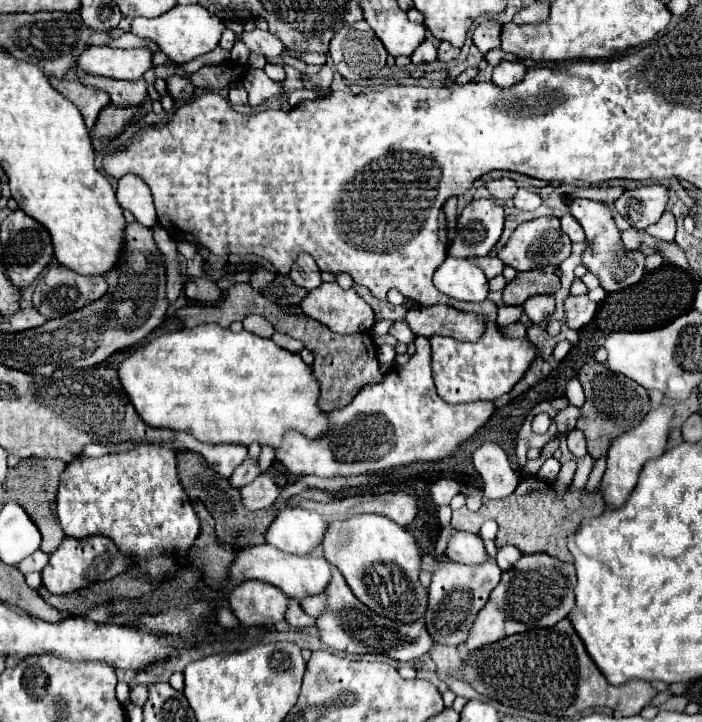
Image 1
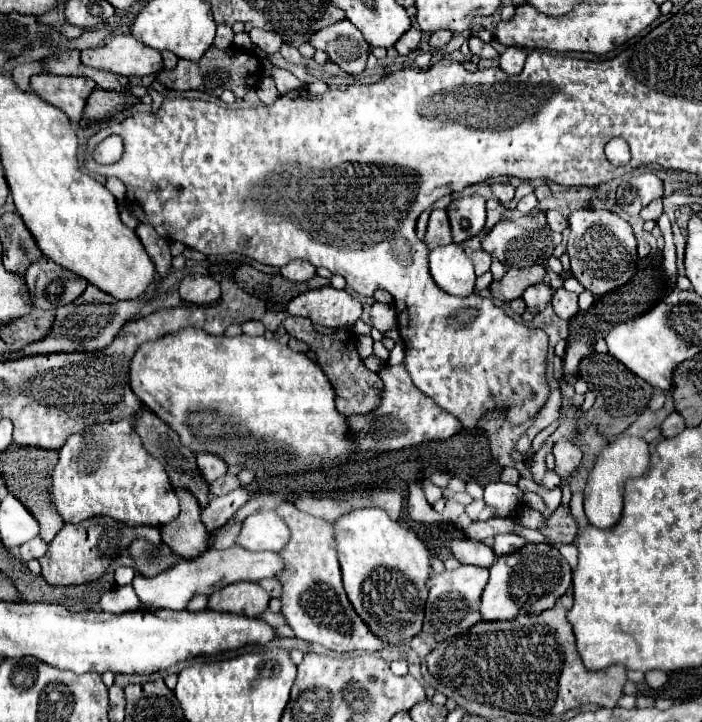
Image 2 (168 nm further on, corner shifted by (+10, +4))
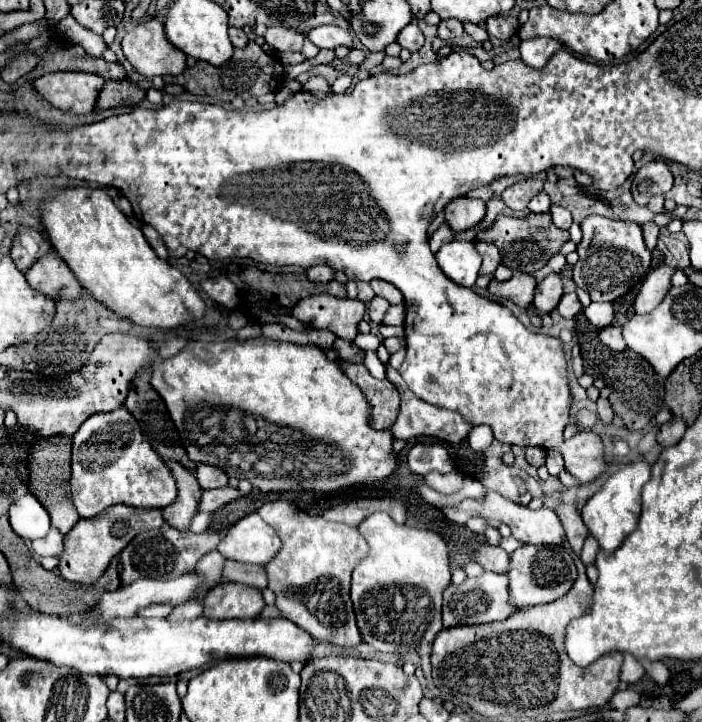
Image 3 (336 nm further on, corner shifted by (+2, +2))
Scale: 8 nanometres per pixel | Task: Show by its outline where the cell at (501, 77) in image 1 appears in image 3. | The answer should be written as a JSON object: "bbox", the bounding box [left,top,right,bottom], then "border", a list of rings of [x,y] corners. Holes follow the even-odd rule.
{"bbox":[520,37,562,69],"border":[[[538,37],[538,39],[528,39],[520,43],[520,59],[534,69],[544,67],[544,63],[552,57],[552,53],[556,53],[562,45],[558,41],[548,41],[548,37]]]}

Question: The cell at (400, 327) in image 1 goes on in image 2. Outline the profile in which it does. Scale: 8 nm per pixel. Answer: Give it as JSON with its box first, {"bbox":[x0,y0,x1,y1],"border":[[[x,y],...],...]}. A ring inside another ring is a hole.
{"bbox":[370,301,396,333],"border":[[[376,301],[370,307],[370,321],[372,321],[374,329],[378,329],[380,333],[386,333],[388,329],[392,329],[396,325],[396,311],[394,311],[394,307]]]}

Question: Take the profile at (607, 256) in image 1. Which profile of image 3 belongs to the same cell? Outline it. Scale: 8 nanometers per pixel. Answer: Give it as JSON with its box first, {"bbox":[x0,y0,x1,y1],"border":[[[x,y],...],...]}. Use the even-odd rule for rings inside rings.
{"bbox":[574,215,650,301],"border":[[[588,215],[580,227],[584,237],[578,243],[580,261],[574,265],[574,281],[590,293],[592,301],[614,301],[646,277],[650,269],[650,251],[644,245],[640,225],[634,221]]]}

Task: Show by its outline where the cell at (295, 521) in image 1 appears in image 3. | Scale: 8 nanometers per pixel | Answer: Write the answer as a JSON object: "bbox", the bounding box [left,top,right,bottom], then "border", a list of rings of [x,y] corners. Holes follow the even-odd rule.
{"bbox":[218,513,280,565],"border":[[[250,513],[234,523],[228,531],[228,537],[224,537],[224,541],[218,545],[218,551],[224,557],[258,565],[270,563],[280,549],[280,537],[258,513]]]}

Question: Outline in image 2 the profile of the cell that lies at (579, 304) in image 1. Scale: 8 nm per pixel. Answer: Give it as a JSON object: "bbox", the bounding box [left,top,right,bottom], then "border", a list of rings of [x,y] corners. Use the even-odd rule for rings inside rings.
{"bbox":[552,289,578,319],"border":[[[558,289],[552,297],[552,307],[560,319],[570,319],[578,313],[578,295],[568,293],[566,289]]]}

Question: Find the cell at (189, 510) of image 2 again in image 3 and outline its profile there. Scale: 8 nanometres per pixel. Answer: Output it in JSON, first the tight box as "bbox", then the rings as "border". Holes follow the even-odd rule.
{"bbox":[162,461,202,533],"border":[[[166,461],[166,465],[170,467],[174,479],[176,479],[178,499],[168,509],[162,509],[162,517],[170,527],[174,527],[182,533],[188,533],[192,517],[198,513],[202,489],[200,489],[196,477],[192,473],[188,473],[188,469],[184,469],[182,465],[176,465],[176,461]]]}

